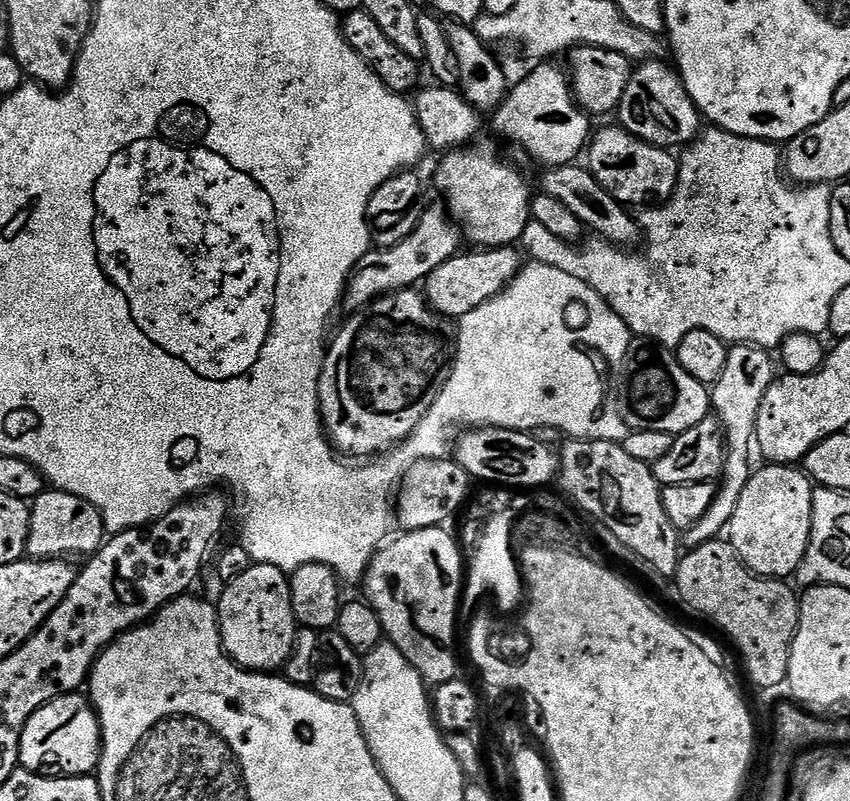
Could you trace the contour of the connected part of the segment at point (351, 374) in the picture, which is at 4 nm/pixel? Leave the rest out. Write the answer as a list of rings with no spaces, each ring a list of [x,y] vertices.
[[[416,288],[387,292],[347,318],[340,333],[331,337],[326,348],[320,379],[320,420],[337,453],[345,457],[376,458],[403,444],[418,422],[422,422],[437,396],[443,393],[444,383],[452,373],[453,341],[457,339],[458,328],[449,317],[428,307],[423,291]]]

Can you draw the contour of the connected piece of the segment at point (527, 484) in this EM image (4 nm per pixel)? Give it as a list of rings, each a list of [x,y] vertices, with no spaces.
[[[474,428],[459,437],[460,445],[458,440],[454,448],[454,459],[467,470],[473,481],[484,480],[480,482],[513,490],[540,488],[557,479],[558,456],[542,441],[535,440],[536,438],[527,432],[515,432],[505,428]]]

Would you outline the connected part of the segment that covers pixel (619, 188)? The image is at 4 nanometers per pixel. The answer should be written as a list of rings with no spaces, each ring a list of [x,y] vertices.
[[[613,126],[602,129],[597,136],[595,133],[587,145],[587,156],[588,171],[619,204],[659,206],[665,204],[674,194],[680,169],[677,157],[667,148],[659,148],[656,144],[639,140],[625,128]]]

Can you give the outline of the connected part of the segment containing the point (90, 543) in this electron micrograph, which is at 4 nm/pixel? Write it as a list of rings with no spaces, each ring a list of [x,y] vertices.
[[[45,490],[31,501],[32,517],[27,555],[33,560],[63,560],[84,556],[90,558],[106,543],[102,514],[90,502],[55,490]]]

